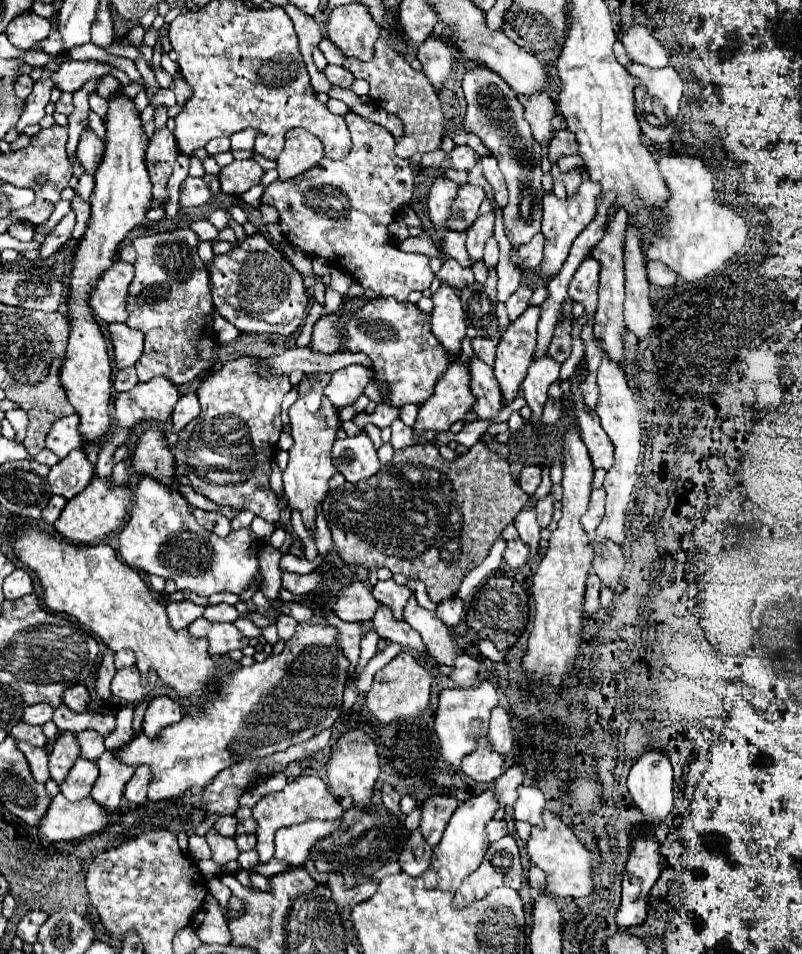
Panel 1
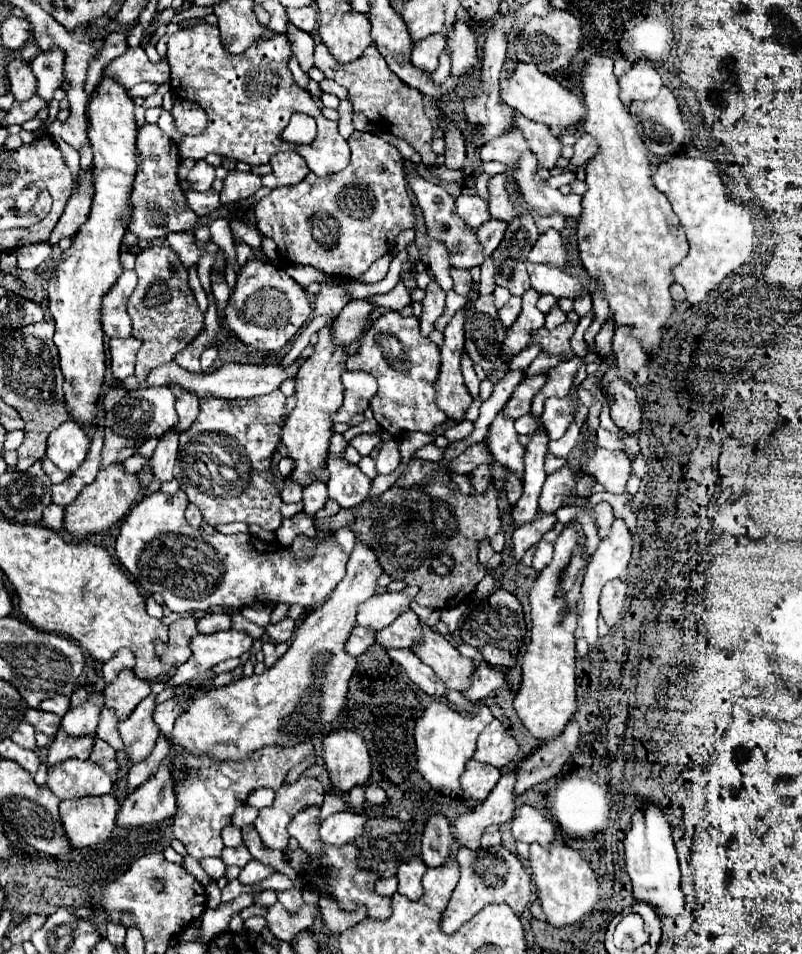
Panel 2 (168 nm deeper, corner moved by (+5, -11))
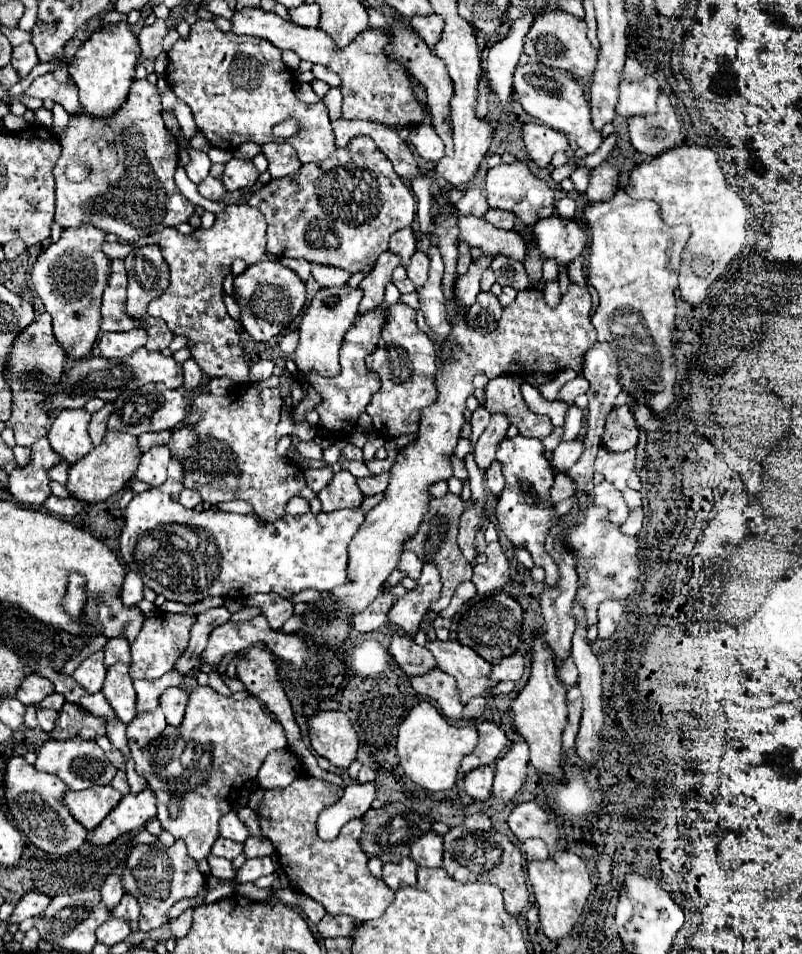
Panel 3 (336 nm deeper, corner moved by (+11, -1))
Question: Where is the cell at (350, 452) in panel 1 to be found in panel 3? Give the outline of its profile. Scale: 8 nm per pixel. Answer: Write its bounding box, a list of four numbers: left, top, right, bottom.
[318,471,362,511]

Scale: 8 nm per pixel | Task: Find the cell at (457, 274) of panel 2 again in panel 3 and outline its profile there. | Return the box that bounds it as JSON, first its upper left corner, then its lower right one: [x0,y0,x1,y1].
[456,243,472,275]

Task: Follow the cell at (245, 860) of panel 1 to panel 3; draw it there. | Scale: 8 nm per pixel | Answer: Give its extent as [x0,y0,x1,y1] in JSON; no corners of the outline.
[236,857,274,883]

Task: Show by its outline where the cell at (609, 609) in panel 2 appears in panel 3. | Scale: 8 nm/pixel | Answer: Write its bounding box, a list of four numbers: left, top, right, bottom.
[598,599,624,639]

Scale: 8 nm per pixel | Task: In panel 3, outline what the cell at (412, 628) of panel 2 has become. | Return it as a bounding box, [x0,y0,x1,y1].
[390,633,436,675]

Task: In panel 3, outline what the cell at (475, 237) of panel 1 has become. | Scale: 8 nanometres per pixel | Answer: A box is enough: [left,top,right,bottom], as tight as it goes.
[484,209,516,229]

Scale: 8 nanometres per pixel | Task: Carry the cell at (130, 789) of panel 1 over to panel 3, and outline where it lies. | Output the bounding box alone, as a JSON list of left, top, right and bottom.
[126,709,166,749]

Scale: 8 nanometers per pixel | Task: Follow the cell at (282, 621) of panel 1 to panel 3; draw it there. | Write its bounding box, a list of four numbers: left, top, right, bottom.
[248,595,294,629]

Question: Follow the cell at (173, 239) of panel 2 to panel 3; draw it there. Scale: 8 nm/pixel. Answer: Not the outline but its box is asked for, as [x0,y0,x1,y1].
[148,205,267,383]

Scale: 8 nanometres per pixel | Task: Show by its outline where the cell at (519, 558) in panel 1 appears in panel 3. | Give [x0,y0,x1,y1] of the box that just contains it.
[550,473,574,505]

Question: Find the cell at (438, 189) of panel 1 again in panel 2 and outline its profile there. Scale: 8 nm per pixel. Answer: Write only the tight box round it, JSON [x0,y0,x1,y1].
[428,239,452,291]

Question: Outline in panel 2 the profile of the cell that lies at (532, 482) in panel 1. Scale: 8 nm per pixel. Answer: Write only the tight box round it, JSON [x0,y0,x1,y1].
[504,473,522,505]

